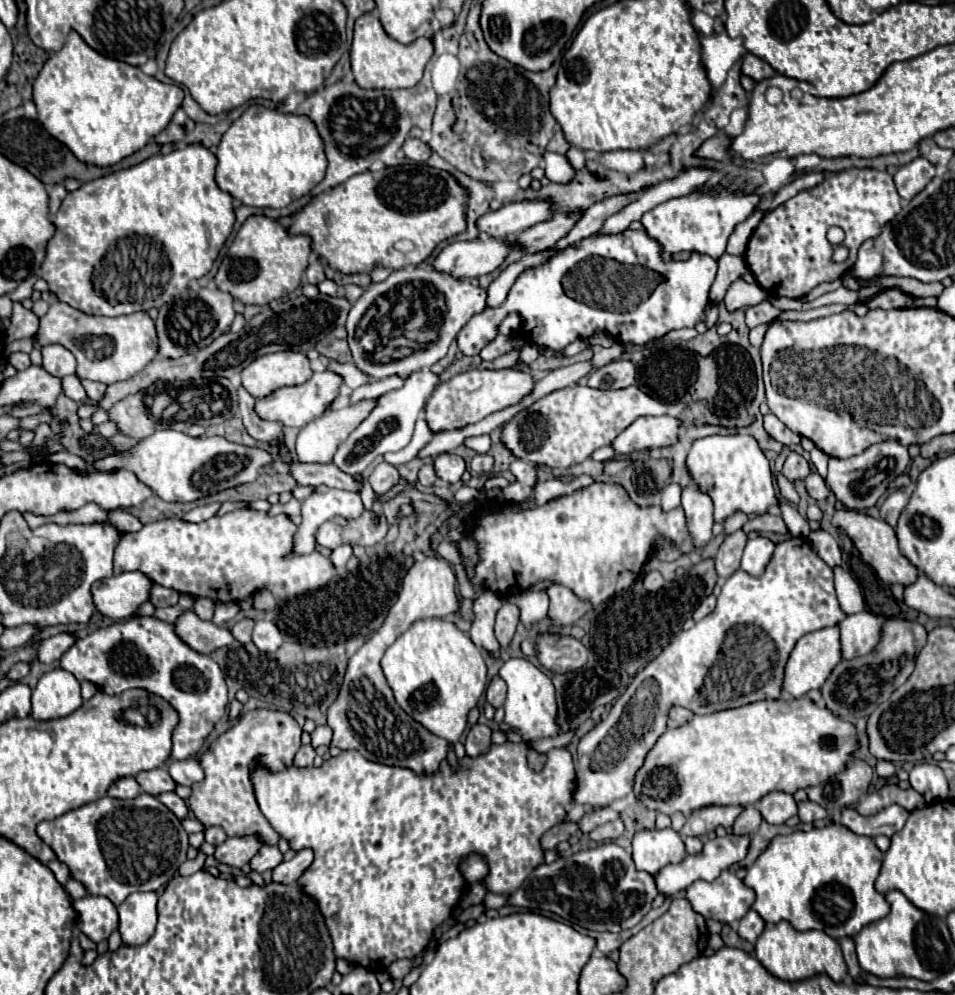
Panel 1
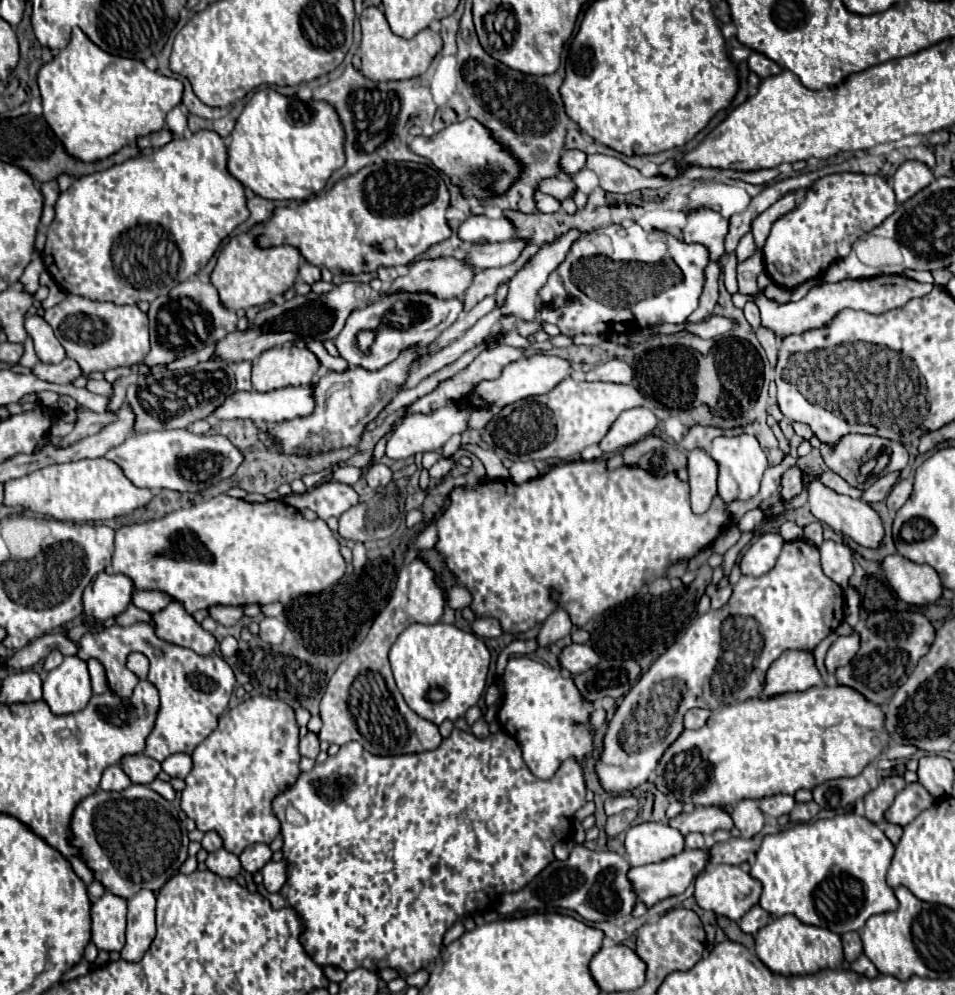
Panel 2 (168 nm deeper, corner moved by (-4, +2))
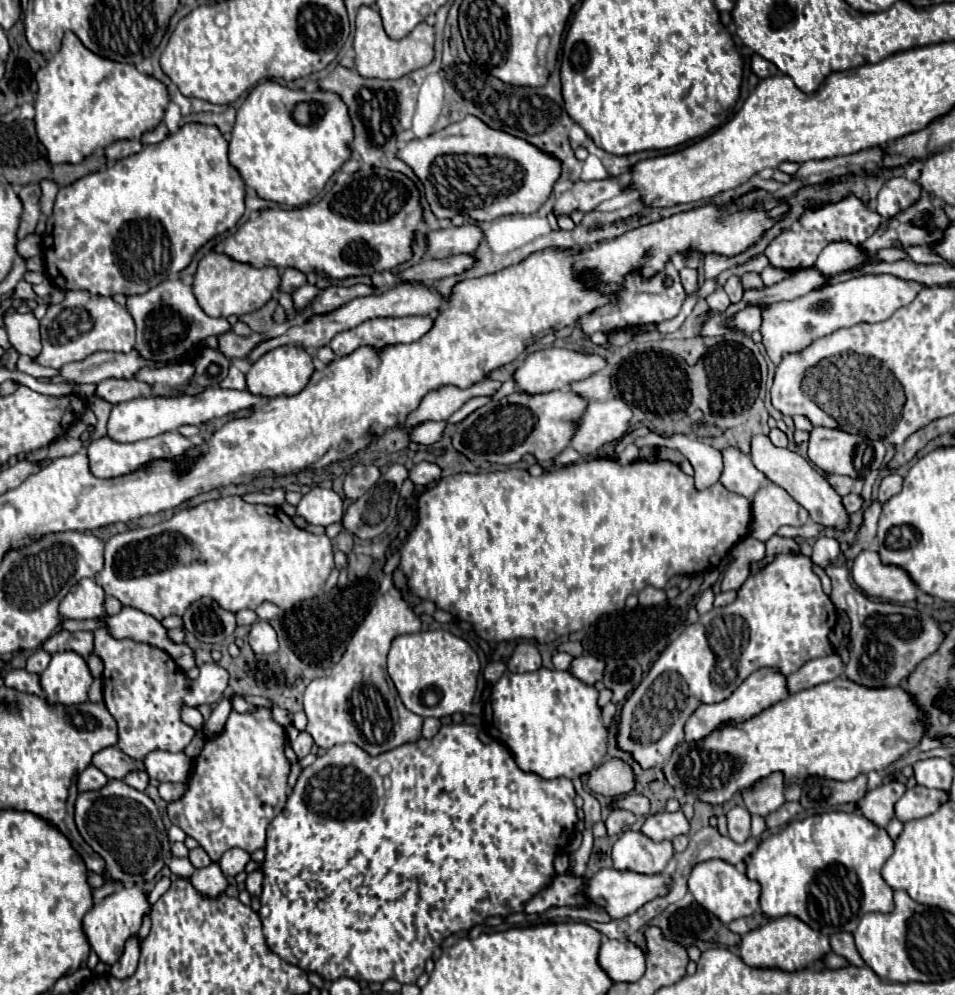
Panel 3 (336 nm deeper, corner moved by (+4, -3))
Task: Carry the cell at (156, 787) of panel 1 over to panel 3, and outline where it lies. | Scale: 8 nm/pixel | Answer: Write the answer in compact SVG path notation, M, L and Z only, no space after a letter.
M117 745L99 751L93 757L93 765L101 769L109 779L125 779L125 775L131 771L145 771L143 761L123 755L123 751L119 751Z

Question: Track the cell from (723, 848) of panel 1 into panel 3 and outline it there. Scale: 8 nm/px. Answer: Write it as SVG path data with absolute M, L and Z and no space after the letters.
M601 869L587 881L585 895L593 899L603 911L611 915L611 919L623 919L637 909L641 909L645 903L667 895L671 889L671 877L665 873L655 873L655 875L643 875L635 871L615 871L615 869Z

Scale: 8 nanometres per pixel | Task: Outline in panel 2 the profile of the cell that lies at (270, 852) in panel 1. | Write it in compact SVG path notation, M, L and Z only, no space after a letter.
M263 844L249 846L247 850L243 850L239 854L239 862L241 862L243 870L247 870L251 874L259 872L269 860L271 860L271 850L269 850L269 846L263 846Z

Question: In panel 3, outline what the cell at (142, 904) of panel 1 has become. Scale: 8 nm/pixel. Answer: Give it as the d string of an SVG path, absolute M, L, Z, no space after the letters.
M131 935L131 939L127 939L125 943L121 959L115 965L111 965L111 975L117 979L131 977L137 969L137 961L139 961L139 939L137 935Z

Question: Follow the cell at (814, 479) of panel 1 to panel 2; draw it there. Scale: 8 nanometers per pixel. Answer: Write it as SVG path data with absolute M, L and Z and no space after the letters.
M831 470L823 472L821 478L823 478L823 482L827 482L827 486L831 486L837 494L847 494L847 496L851 496L851 498L861 498L861 494L863 494L859 488L849 486L839 474L835 474L835 472L831 472Z

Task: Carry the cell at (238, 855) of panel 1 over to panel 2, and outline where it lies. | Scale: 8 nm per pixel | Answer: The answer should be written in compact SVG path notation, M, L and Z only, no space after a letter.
M223 848L217 852L211 852L205 860L205 866L207 866L207 870L211 870L213 874L217 874L221 878L235 878L241 872L241 864L239 864L237 856Z

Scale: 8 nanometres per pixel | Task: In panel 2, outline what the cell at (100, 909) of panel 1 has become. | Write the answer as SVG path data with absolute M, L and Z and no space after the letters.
M105 892L91 908L91 940L99 950L121 952L125 944L127 926L127 900Z

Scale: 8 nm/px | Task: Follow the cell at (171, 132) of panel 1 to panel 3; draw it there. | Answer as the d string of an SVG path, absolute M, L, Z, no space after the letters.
M115 141L111 147L105 149L105 155L107 155L107 159L115 161L115 159L123 159L127 155L139 153L141 149L143 149L141 141Z

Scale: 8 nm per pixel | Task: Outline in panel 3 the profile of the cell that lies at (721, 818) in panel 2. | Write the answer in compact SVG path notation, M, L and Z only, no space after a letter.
M681 811L677 813L657 813L645 819L641 831L653 839L653 841L663 841L663 839L673 839L677 835L689 835L689 821Z

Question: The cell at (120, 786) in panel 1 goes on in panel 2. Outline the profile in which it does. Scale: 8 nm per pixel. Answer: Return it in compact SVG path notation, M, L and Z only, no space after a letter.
M113 764L113 766L107 766L107 770L103 772L103 778L101 778L99 788L119 792L119 790L125 790L129 784L131 784L131 780L127 778L127 774L123 774L121 766L119 764Z

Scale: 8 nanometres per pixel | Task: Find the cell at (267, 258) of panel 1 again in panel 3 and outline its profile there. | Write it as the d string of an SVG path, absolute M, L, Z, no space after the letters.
M211 251L199 261L193 281L193 291L203 311L207 311L207 315L229 317L229 315L245 315L261 309L279 289L279 283L281 283L281 275L277 267L259 269L249 263L239 263L225 253Z

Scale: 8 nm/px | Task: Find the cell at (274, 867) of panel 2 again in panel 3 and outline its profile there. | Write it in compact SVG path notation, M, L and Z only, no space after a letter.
M253 871L247 875L247 891L251 897L259 897L261 895L261 887L263 887L263 873L261 871Z

